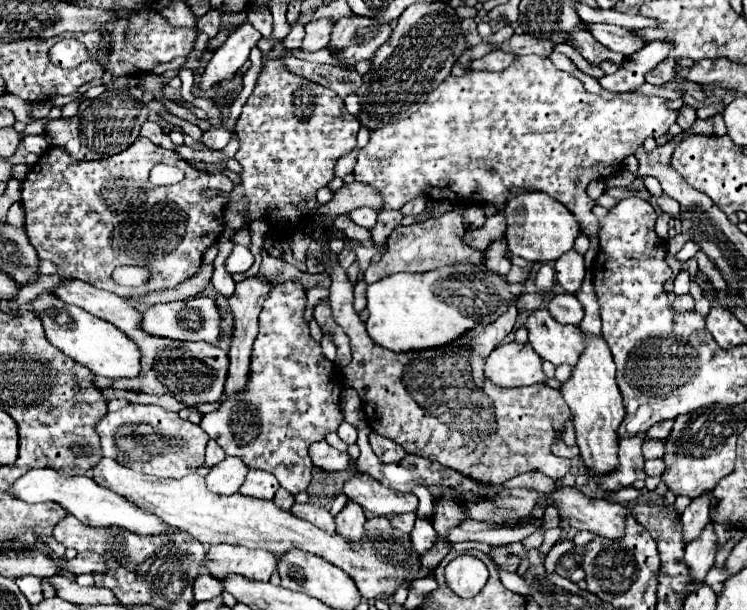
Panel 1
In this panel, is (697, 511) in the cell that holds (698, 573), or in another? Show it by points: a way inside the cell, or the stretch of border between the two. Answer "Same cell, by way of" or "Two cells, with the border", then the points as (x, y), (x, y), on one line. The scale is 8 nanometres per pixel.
Two cells, with the border (685, 545), (691, 544), (696, 538), (699, 538), (704, 528), (707, 528), (707, 525), (711, 523)

